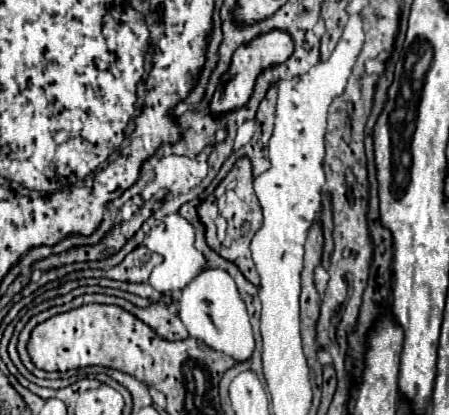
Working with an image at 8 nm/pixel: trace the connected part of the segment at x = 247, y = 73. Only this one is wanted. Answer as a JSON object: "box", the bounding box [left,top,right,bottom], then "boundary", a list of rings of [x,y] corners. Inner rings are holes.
{"box":[211,28,295,114],"boundary":[[[279,28],[269,30],[269,32],[265,32],[265,34],[259,34],[259,36],[255,36],[251,42],[239,46],[239,48],[235,50],[235,54],[233,54],[231,70],[223,76],[223,82],[225,82],[225,84],[221,84],[221,86],[217,88],[217,92],[215,92],[213,100],[211,100],[211,110],[213,110],[213,114],[223,114],[223,112],[229,112],[229,110],[237,110],[237,108],[241,108],[243,104],[247,104],[249,98],[251,98],[251,94],[253,94],[255,80],[259,78],[259,74],[261,74],[263,70],[269,70],[269,68],[273,68],[273,66],[283,64],[285,60],[289,60],[291,54],[293,54],[293,50],[295,50],[295,44],[293,44],[291,34],[289,34],[287,30],[279,30]]]}

